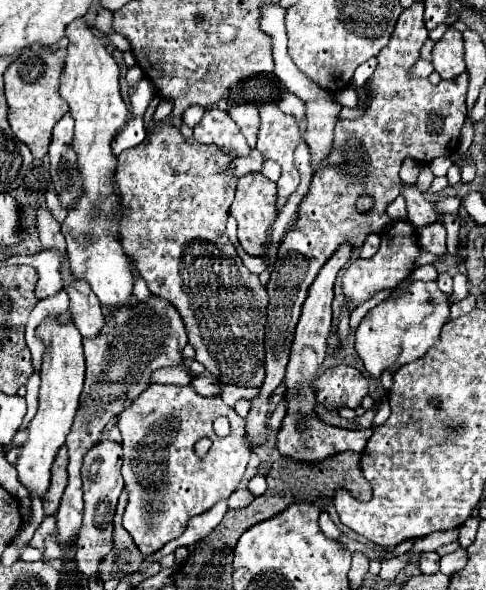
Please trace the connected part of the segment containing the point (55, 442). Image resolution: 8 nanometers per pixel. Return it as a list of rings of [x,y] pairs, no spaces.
[[[61,315],[57,317],[45,317],[41,325],[37,327],[37,337],[43,341],[43,365],[41,365],[41,391],[39,391],[39,409],[33,421],[29,423],[29,439],[23,443],[17,471],[19,481],[39,497],[45,495],[49,487],[49,469],[51,463],[59,451],[59,447],[65,443],[65,437],[73,425],[73,417],[79,407],[79,397],[83,391],[83,379],[85,379],[85,357],[83,351],[83,337],[77,331],[75,323],[69,319],[61,323]]]

